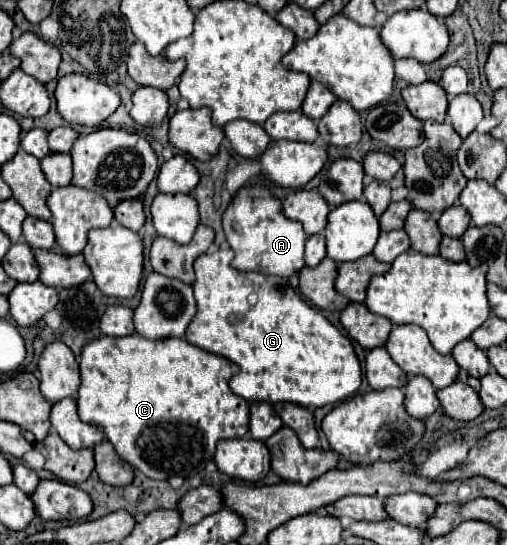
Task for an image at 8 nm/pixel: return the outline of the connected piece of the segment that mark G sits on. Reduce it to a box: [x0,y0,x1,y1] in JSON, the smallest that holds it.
[185,248,361,408]

